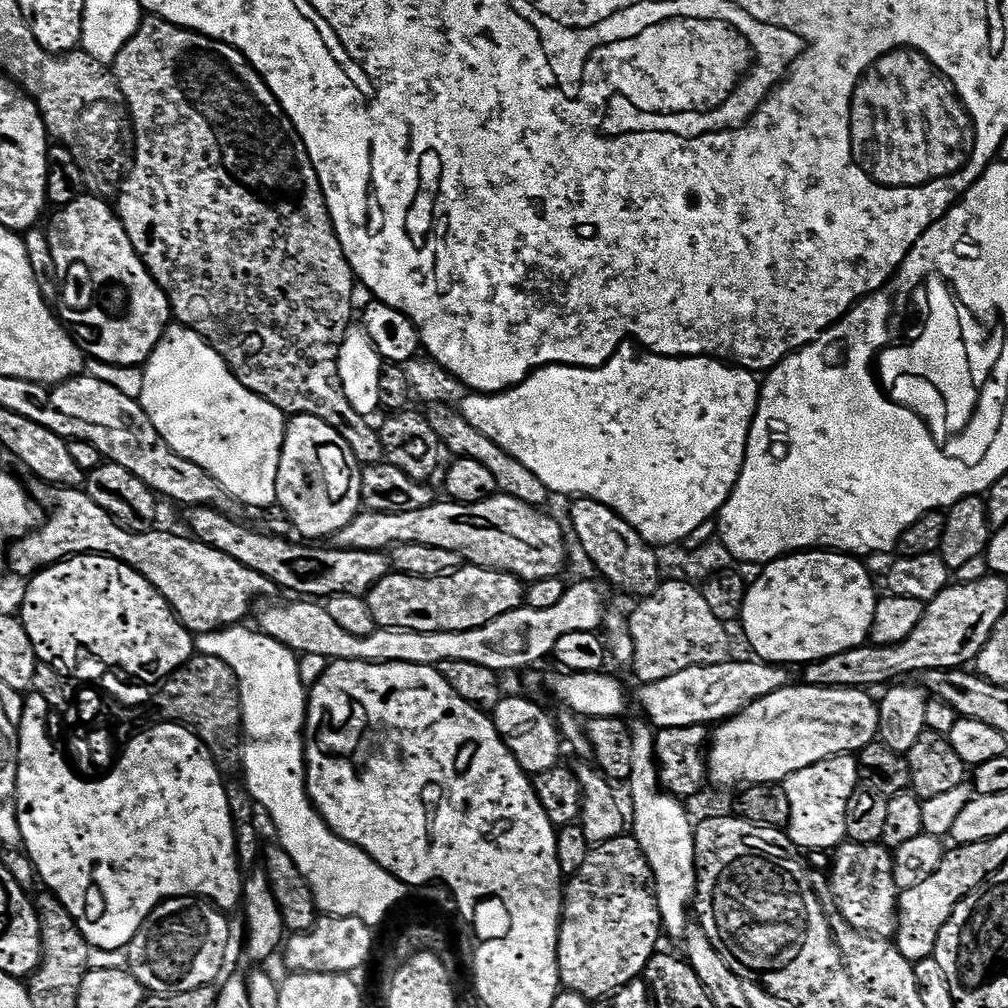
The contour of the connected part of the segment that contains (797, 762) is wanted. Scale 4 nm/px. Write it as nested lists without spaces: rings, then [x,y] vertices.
[[[800,682],[798,686],[789,686],[782,690],[774,690],[766,694],[766,698],[758,698],[750,706],[746,706],[736,716],[729,720],[715,725],[714,731],[710,736],[710,747],[706,752],[706,763],[708,766],[708,780],[716,783],[720,788],[732,788],[735,784],[744,786],[747,784],[780,784],[792,772],[806,770],[806,766],[814,766],[814,762],[822,762],[826,758],[835,756],[846,756],[849,754],[858,754],[867,744],[873,743],[879,737],[879,703],[875,699],[871,700],[869,693],[863,688],[819,688]]]

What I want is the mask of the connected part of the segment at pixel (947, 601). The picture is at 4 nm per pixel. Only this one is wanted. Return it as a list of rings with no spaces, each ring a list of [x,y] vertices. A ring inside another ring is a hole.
[[[989,577],[964,584],[951,583],[937,598],[925,605],[923,618],[917,629],[902,645],[906,671],[923,674],[930,669],[964,668],[975,661],[989,640],[994,626],[1000,621],[1002,611],[1001,579]]]

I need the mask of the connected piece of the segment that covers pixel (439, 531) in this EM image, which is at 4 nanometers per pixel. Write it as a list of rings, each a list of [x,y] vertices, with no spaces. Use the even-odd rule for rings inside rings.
[[[497,494],[486,498],[486,502],[477,504],[453,504],[437,502],[422,510],[410,510],[406,514],[389,512],[361,511],[350,523],[334,537],[337,548],[370,550],[384,552],[397,544],[421,543],[422,546],[442,547],[444,550],[456,551],[464,562],[473,568],[495,568],[498,572],[509,572],[525,582],[542,579],[554,579],[561,575],[564,563],[568,560],[568,548],[564,545],[564,532],[560,524],[544,510],[518,502],[518,498]]]

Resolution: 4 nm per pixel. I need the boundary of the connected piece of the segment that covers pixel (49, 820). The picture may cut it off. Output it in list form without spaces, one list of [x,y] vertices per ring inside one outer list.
[[[29,691],[24,698],[22,710],[22,722],[18,726],[18,778],[16,779],[16,809],[18,810],[18,826],[22,830],[23,851],[28,853],[32,864],[36,868],[39,883],[47,891],[56,896],[66,906],[70,918],[78,926],[81,934],[88,939],[93,949],[101,948],[104,952],[116,952],[127,949],[132,939],[138,934],[142,922],[156,909],[163,900],[178,898],[179,896],[198,896],[216,905],[221,912],[231,913],[231,908],[239,909],[242,904],[242,869],[239,860],[236,859],[236,825],[232,822],[230,806],[226,798],[225,777],[222,775],[216,763],[212,761],[212,755],[206,750],[206,746],[197,738],[189,728],[183,728],[181,724],[169,724],[156,722],[148,726],[148,736],[140,736],[132,748],[128,748],[128,756],[124,756],[124,764],[120,764],[120,772],[112,776],[112,780],[104,780],[104,784],[80,784],[78,778],[68,776],[68,768],[60,764],[61,749],[48,737],[48,716],[50,709],[46,698],[42,694]]]

